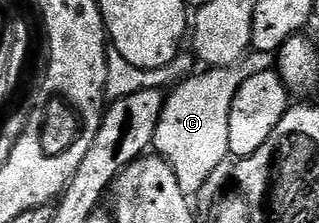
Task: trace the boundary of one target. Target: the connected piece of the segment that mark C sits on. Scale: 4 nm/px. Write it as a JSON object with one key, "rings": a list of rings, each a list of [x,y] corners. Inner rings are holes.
{"rings":[[[252,51],[244,62],[207,68],[169,92],[157,121],[153,148],[173,167],[180,191],[187,199],[201,191],[208,177],[229,156],[228,115],[236,91],[252,75],[271,72],[276,66],[277,54]]]}

